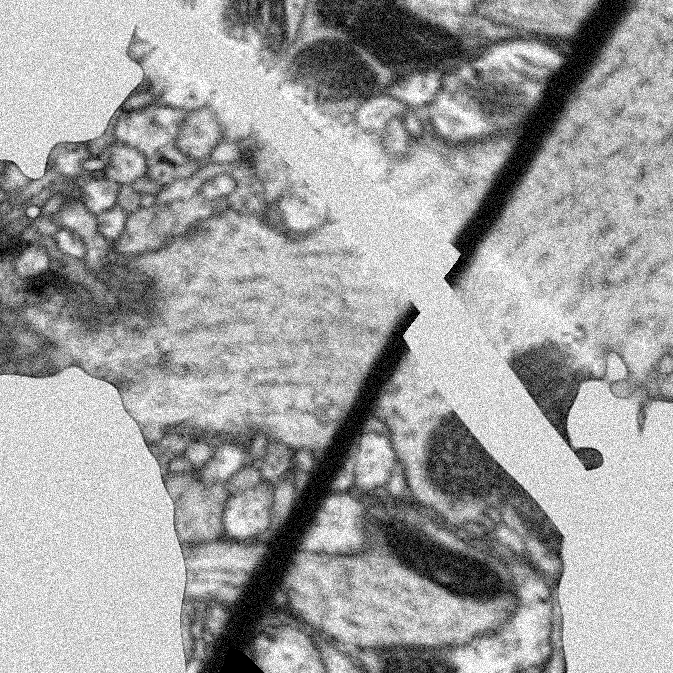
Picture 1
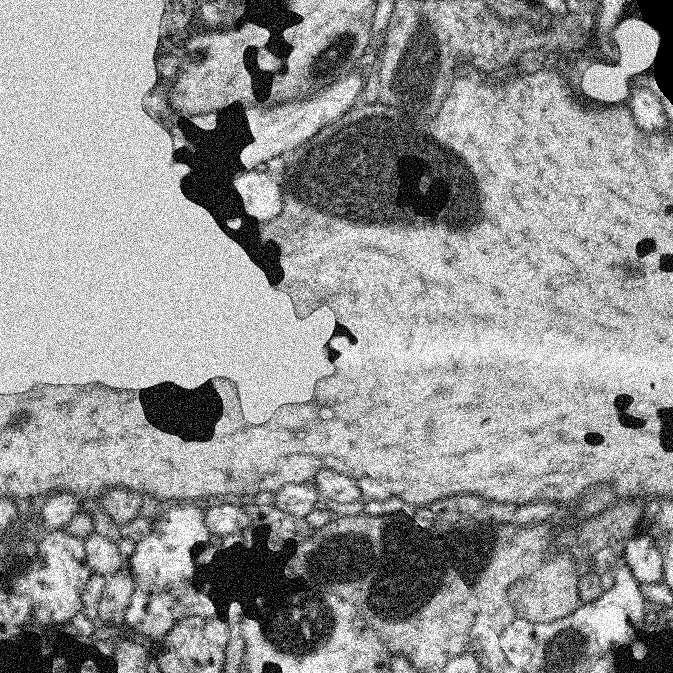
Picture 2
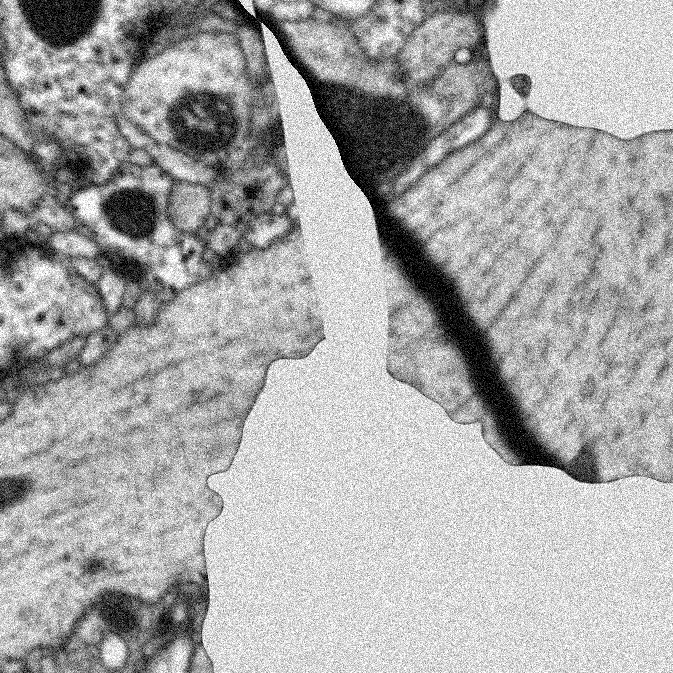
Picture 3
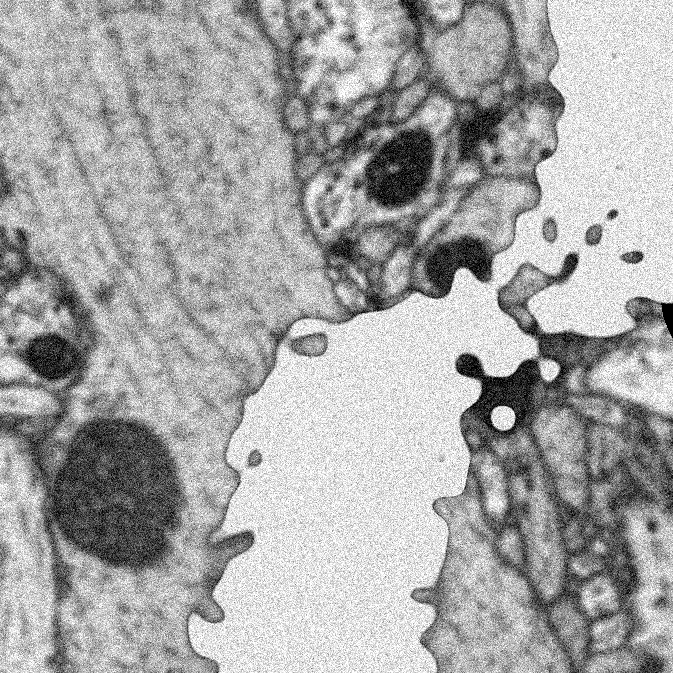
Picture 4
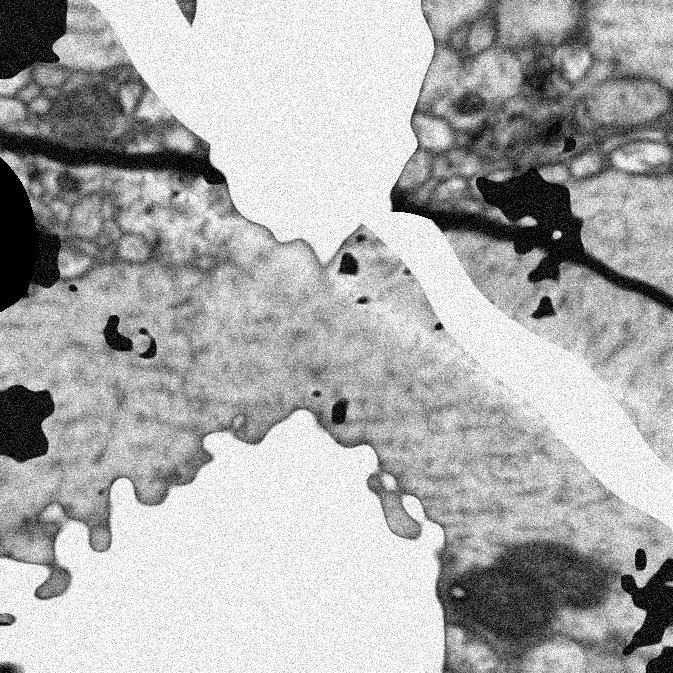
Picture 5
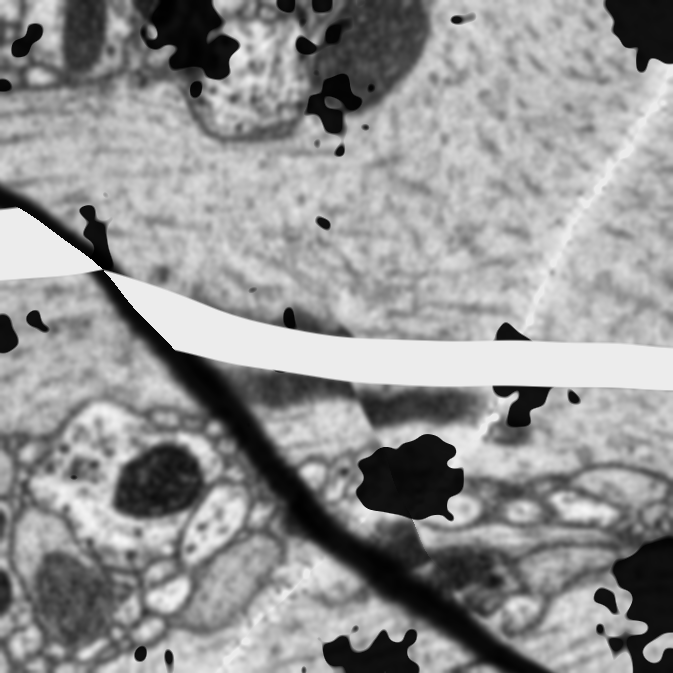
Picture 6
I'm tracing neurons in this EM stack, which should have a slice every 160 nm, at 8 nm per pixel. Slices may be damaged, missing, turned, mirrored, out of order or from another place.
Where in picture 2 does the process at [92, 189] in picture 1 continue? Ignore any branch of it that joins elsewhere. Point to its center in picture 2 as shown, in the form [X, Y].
[104, 555]

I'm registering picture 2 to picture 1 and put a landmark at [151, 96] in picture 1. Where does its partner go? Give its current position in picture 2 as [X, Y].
[170, 633]

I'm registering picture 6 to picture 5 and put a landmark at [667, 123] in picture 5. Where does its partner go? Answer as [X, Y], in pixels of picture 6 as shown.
[623, 543]

